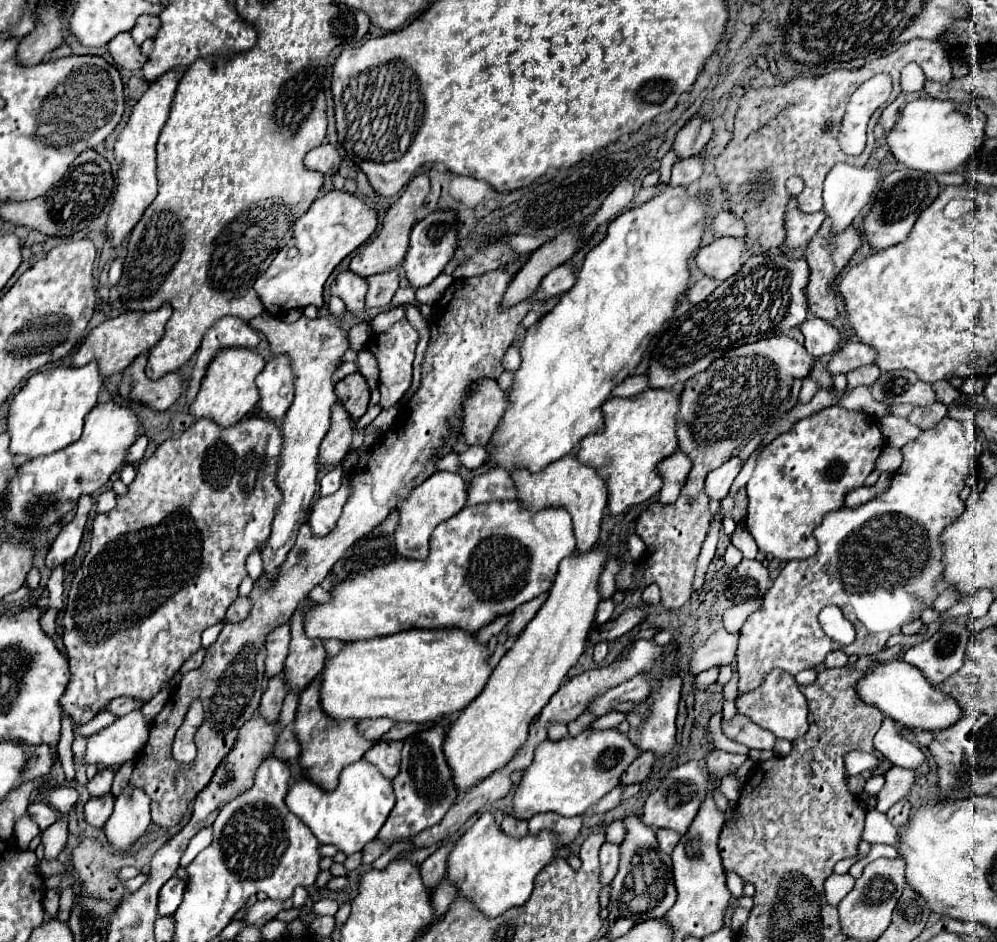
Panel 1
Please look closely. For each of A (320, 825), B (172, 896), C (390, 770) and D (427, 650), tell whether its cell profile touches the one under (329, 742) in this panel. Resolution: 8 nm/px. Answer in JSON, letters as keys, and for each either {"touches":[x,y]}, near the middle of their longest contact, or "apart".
{"A":{"touches":[338,778]},"B":"apart","C":{"touches":[370,748]},"D":{"touches":[323,708]}}

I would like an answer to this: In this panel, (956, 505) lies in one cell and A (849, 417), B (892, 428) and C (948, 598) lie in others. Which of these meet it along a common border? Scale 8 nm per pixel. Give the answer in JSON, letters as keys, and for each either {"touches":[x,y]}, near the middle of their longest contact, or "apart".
{"A":{"touches":[815,537]},"B":{"touches":[913,441]},"C":{"touches":[937,597]}}

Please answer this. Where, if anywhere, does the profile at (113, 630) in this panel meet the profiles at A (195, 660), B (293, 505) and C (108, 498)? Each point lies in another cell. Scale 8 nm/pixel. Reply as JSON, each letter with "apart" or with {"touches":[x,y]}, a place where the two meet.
{"A":{"touches":[189,657]},"B":{"touches":[277,485]},"C":{"touches":[111,509]}}

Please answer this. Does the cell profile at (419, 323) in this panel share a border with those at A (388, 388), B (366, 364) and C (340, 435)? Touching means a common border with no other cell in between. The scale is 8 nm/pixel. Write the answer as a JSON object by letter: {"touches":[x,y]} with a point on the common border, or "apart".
{"A":{"touches":[414,355]},"B":"apart","C":"apart"}

